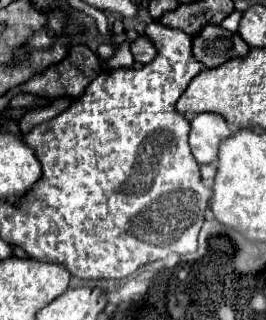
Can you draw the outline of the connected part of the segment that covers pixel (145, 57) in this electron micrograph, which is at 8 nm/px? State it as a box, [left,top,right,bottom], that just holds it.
[132,37,156,63]

